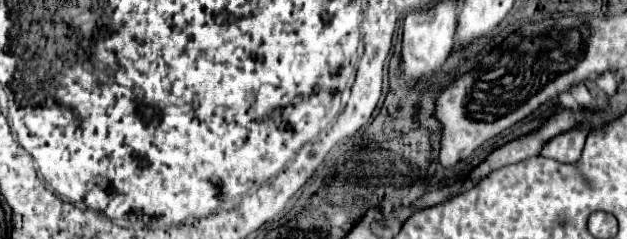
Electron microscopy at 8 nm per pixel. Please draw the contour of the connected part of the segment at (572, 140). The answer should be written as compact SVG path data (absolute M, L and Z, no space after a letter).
M584 125L572 129L570 133L562 133L562 135L554 137L542 149L542 157L550 157L550 159L556 159L560 163L574 163L576 165L576 161L580 161L586 135L588 135L588 131Z

